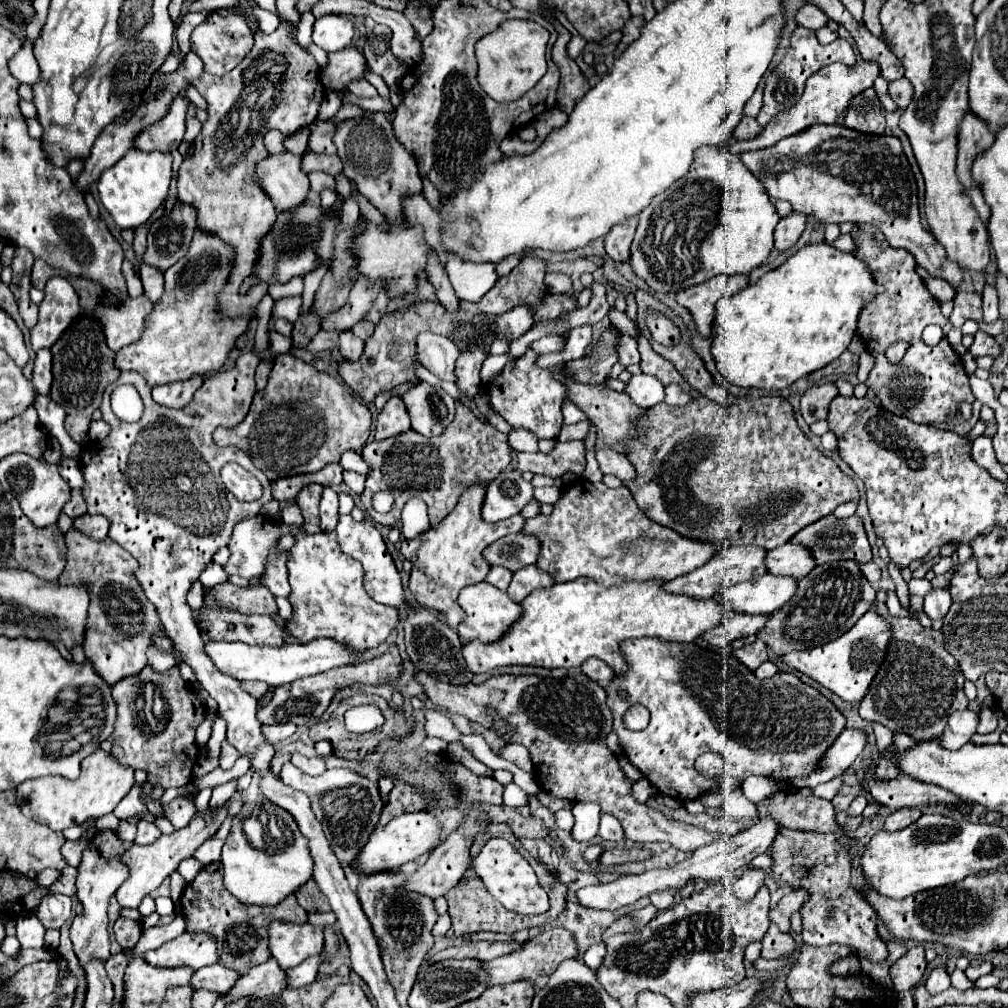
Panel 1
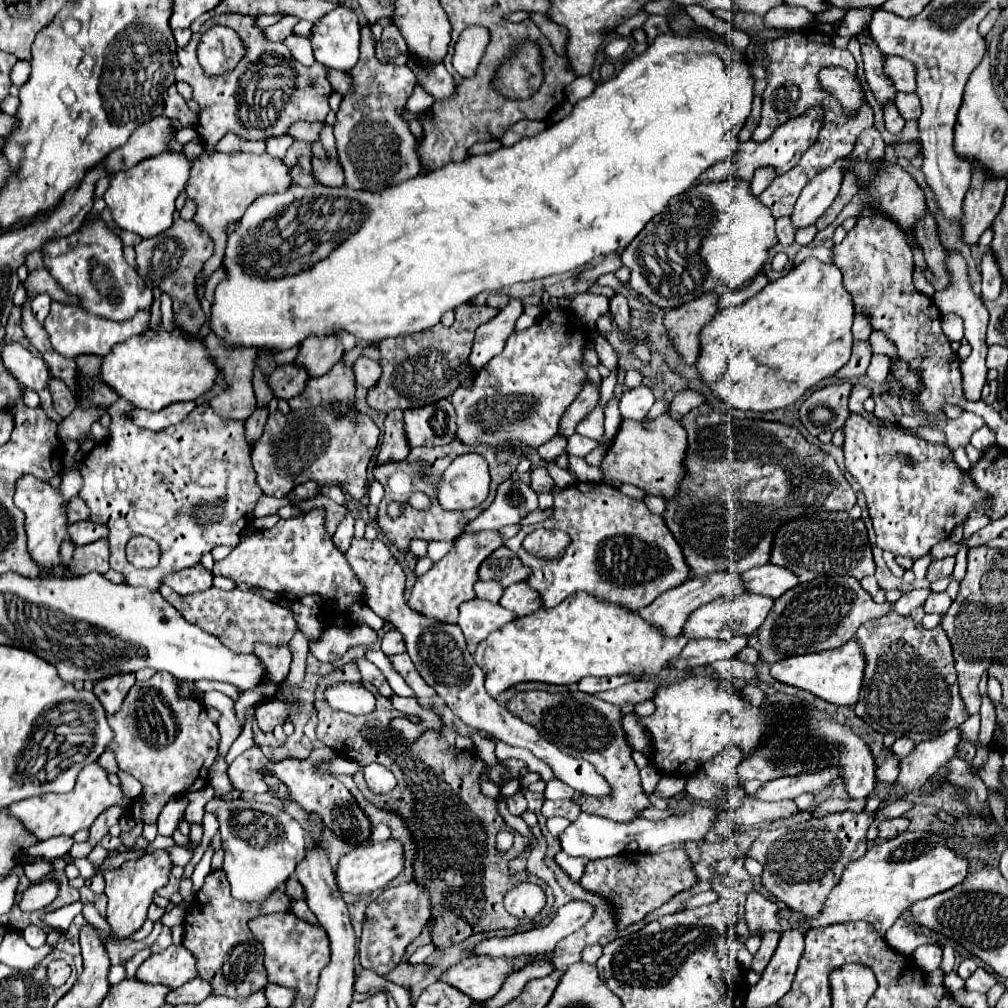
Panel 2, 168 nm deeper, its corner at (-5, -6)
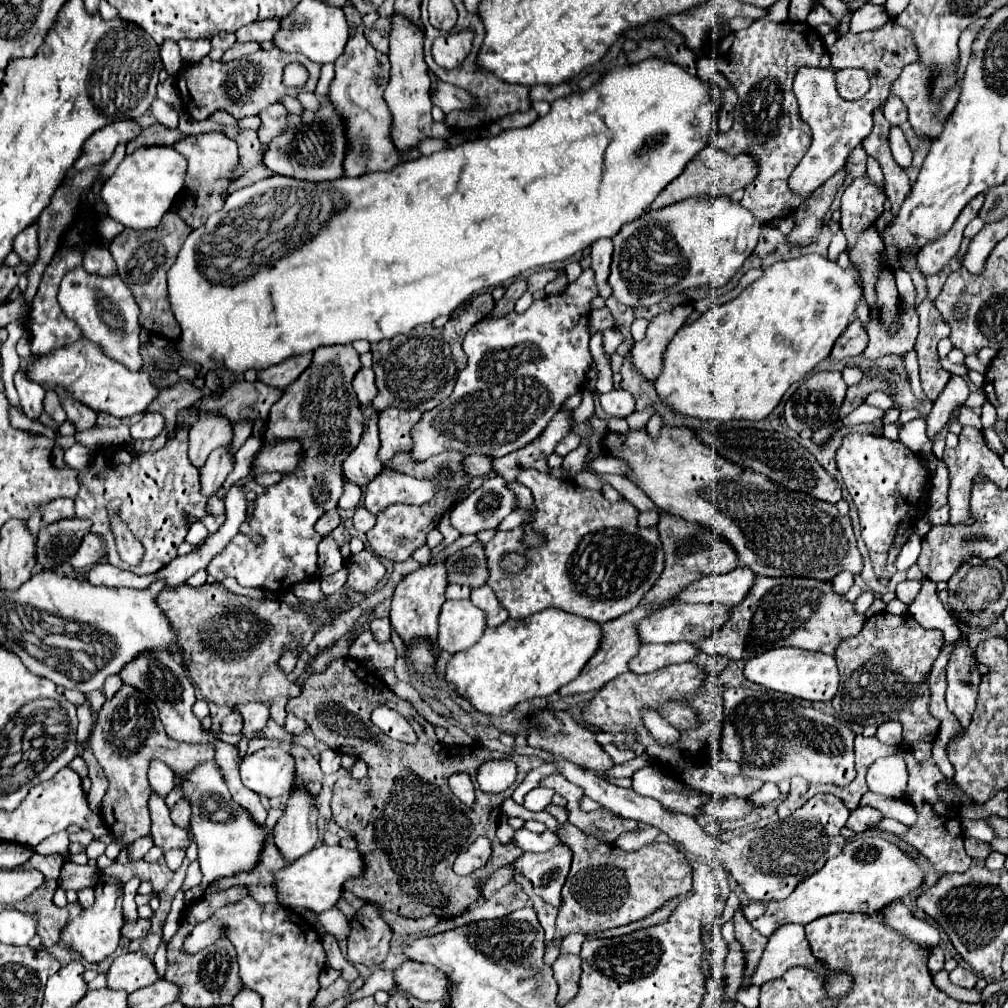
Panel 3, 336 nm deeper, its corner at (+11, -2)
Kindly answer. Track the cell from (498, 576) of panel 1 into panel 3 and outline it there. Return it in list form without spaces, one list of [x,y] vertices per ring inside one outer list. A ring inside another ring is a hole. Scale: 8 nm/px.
[[[448,585],[448,599],[470,599],[470,587],[468,585]]]

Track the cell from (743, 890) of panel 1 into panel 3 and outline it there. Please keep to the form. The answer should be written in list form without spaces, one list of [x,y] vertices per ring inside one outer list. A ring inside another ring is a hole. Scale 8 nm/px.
[[[736,909],[732,921],[734,921],[734,927],[736,927],[736,939],[744,945],[746,959],[748,959],[744,985],[750,985],[750,983],[748,983],[748,977],[752,975],[752,969],[756,969],[756,965],[758,965],[758,961],[760,961],[760,953],[764,951],[764,945],[766,945],[768,939],[766,939],[764,935],[760,935],[760,933],[750,925],[750,921],[744,917],[742,909]]]

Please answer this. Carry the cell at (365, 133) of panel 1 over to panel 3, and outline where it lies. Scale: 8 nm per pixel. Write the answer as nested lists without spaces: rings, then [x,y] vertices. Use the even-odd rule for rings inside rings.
[[[352,5],[342,7],[350,27],[350,37],[344,53],[336,59],[336,75],[330,85],[330,101],[334,111],[342,117],[346,153],[344,153],[344,177],[360,177],[374,171],[392,171],[400,163],[400,153],[392,145],[392,113],[384,101],[384,89],[390,81],[388,55],[376,51],[364,37],[364,25],[360,13]]]

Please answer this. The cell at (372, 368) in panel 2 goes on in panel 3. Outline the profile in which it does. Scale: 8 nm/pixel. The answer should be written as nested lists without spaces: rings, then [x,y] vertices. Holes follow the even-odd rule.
[[[362,367],[362,369],[354,375],[354,379],[352,379],[352,387],[354,387],[354,393],[356,393],[356,397],[358,397],[358,401],[360,401],[362,405],[370,403],[372,397],[376,397],[374,371]]]

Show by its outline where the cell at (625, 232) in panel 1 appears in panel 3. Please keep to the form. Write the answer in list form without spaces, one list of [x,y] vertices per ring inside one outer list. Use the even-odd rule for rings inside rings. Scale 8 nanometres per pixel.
[[[542,269],[542,271],[532,273],[532,275],[528,277],[528,291],[534,293],[534,291],[538,291],[538,289],[544,289],[546,283],[554,281],[560,273],[562,273],[560,269]]]

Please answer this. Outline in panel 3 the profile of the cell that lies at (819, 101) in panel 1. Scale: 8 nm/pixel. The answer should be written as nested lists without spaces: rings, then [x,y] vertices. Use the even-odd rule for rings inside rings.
[[[708,145],[686,165],[684,173],[676,177],[676,181],[672,181],[668,189],[662,189],[658,193],[656,201],[652,201],[648,209],[660,209],[664,205],[670,205],[670,203],[676,203],[688,197],[698,197],[698,195],[730,195],[736,189],[744,189],[746,185],[750,185],[750,181],[756,179],[758,169],[760,169],[760,163],[756,163],[756,157],[750,157],[750,155],[732,157],[730,153]]]

